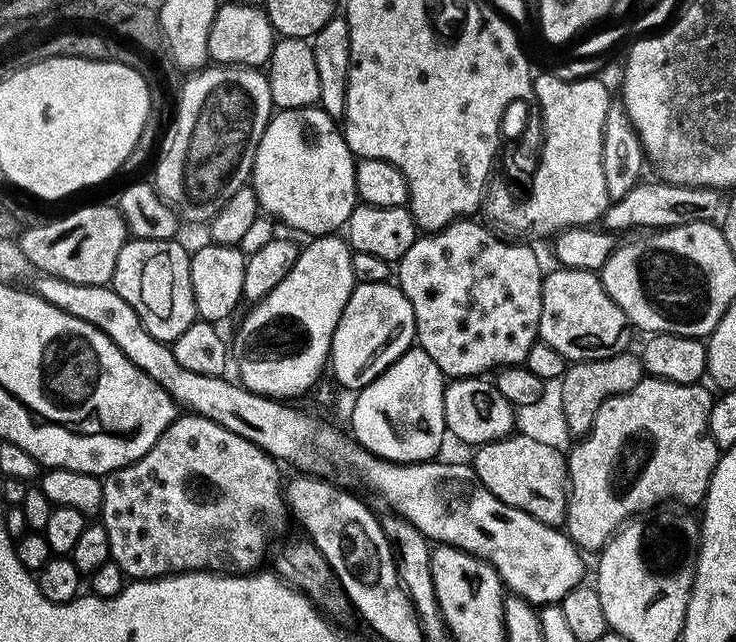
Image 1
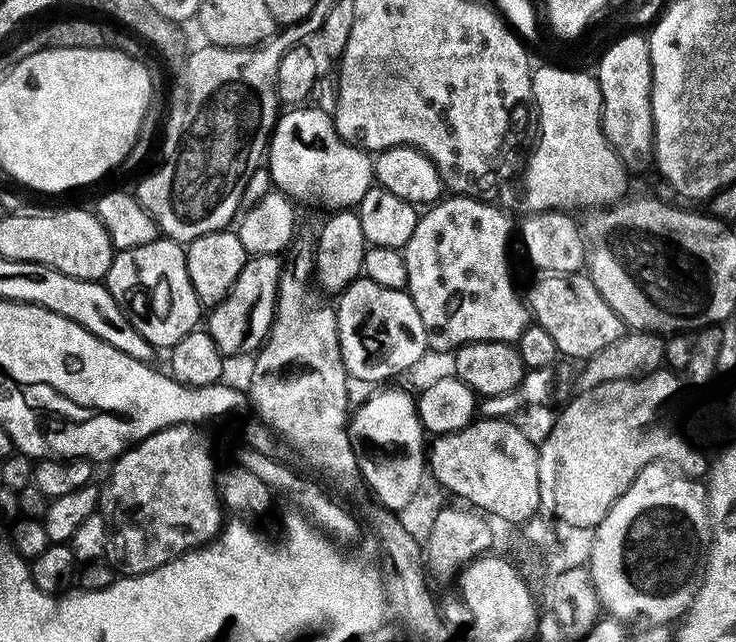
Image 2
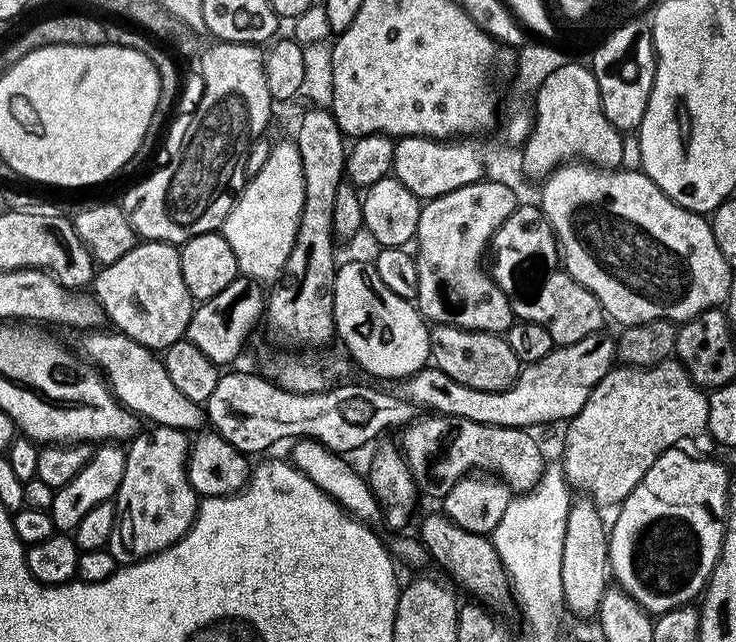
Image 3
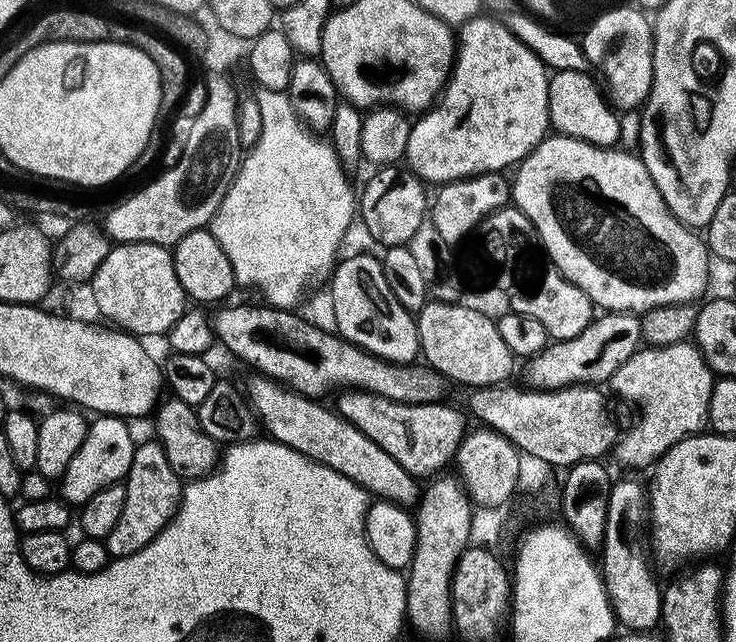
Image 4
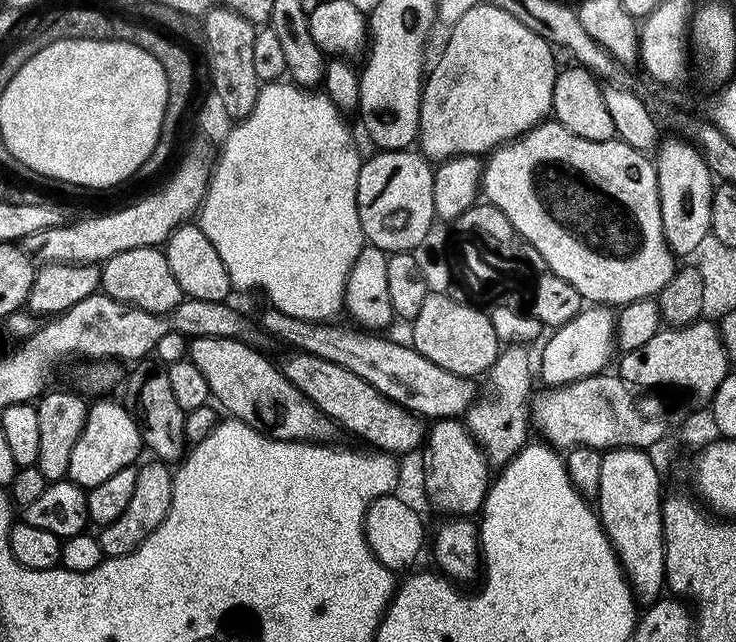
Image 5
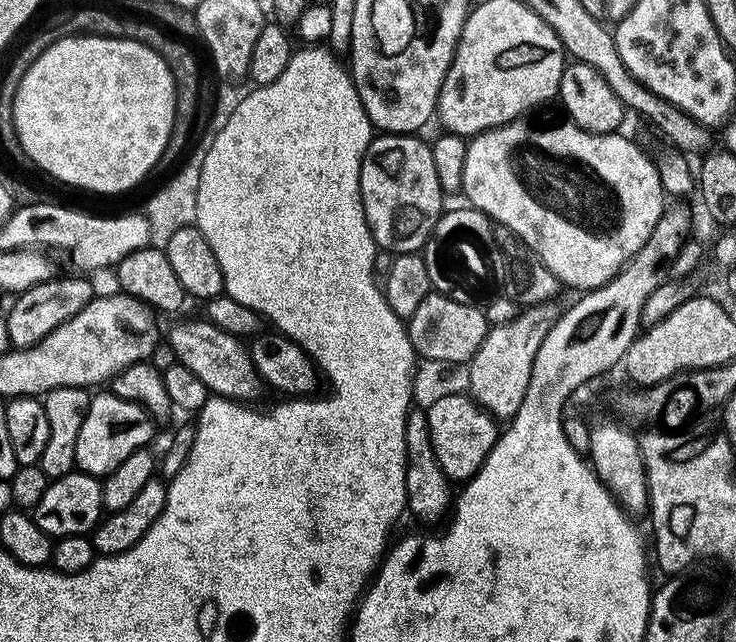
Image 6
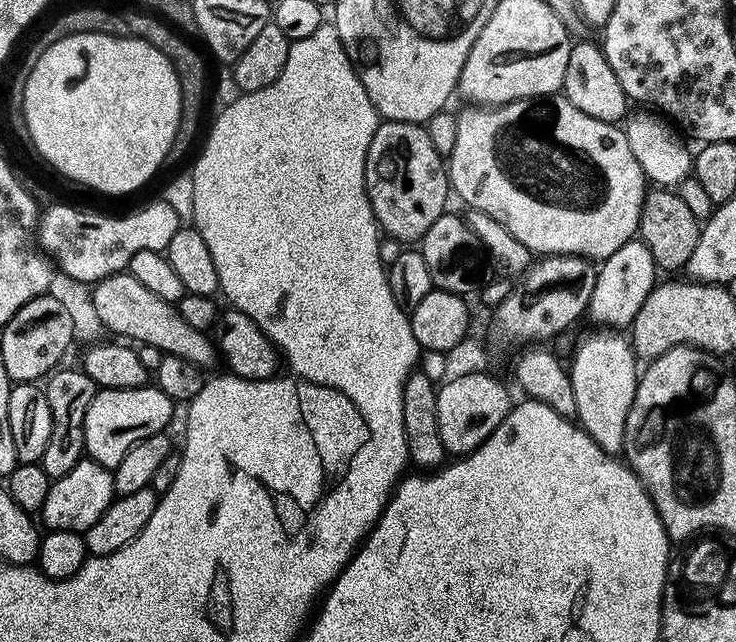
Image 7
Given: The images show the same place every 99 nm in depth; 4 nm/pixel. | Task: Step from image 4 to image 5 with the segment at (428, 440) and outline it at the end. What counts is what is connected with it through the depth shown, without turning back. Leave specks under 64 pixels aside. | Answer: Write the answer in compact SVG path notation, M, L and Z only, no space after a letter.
M288 352L289 356L282 363L284 377L322 414L326 414L341 429L353 432L365 440L365 445L373 449L389 454L401 454L400 452L412 452L419 449L426 440L426 424L415 412L407 412L401 404L395 404L387 400L374 386L370 386L358 374L346 370L346 366L338 366L334 362L326 362L326 358L318 358L309 352Z

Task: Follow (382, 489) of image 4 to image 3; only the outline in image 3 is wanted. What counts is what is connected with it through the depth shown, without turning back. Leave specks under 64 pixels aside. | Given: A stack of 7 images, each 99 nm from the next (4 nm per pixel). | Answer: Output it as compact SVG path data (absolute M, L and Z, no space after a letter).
M443 514L437 516L428 516L420 524L418 537L421 543L424 544L425 550L433 561L437 560L457 585L461 584L468 592L473 592L473 597L479 598L485 605L493 606L492 604L500 604L504 599L510 596L510 583L508 575L505 572L505 567L502 561L499 560L498 554L495 552L491 539L487 535L471 532L470 530L462 530L462 526L458 526L451 518Z

